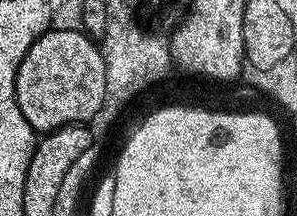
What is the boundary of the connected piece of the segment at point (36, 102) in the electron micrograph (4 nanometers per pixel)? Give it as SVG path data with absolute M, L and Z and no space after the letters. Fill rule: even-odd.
M51 27L49 30L42 33L36 38L36 42L32 42L32 46L28 50L28 54L24 54L24 62L20 62L18 73L16 74L16 102L20 106L20 114L24 114L24 118L34 127L35 133L45 134L47 132L55 132L57 128L64 128L67 126L82 126L90 120L97 113L101 113L102 103L104 102L104 58L102 57L99 45L95 43L91 37L87 36L85 32L79 29L62 30Z

